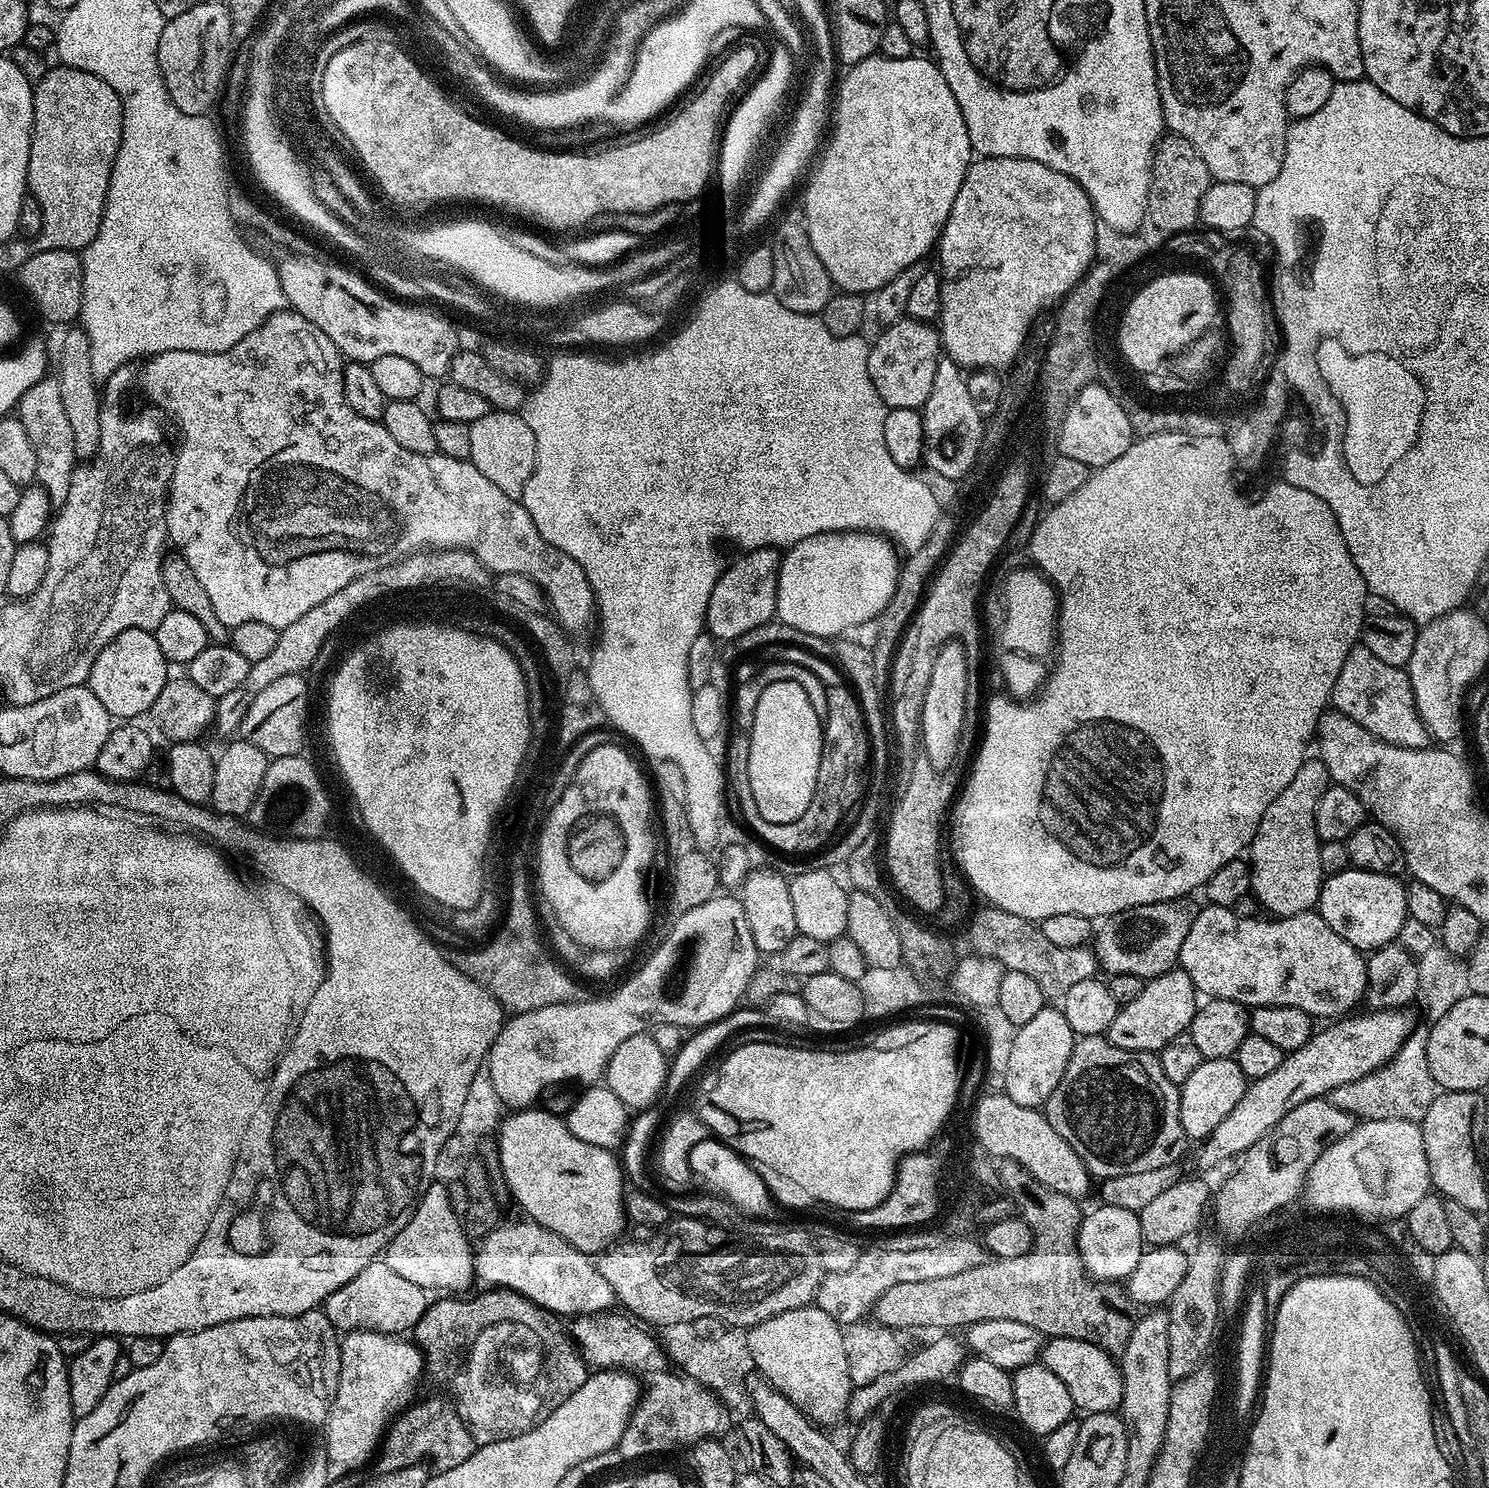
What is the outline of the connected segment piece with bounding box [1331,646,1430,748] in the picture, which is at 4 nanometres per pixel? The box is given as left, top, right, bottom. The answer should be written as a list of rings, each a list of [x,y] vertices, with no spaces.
[[[1357,646],[1350,650],[1346,662],[1342,662],[1342,674],[1338,674],[1338,682],[1334,682],[1331,703],[1387,744],[1422,748],[1429,743],[1429,734],[1416,713],[1407,671],[1390,666],[1390,662],[1382,662],[1382,658],[1374,658],[1368,648]]]

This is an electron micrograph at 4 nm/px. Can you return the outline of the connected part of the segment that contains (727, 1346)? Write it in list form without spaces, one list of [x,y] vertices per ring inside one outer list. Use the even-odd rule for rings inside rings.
[[[674,1322],[663,1325],[660,1332],[660,1342],[667,1357],[678,1364],[676,1366],[683,1375],[694,1377],[700,1384],[711,1389],[730,1410],[737,1410],[746,1404],[748,1374],[753,1373],[755,1364],[745,1329],[729,1327],[722,1338],[703,1338],[693,1333],[692,1322]]]

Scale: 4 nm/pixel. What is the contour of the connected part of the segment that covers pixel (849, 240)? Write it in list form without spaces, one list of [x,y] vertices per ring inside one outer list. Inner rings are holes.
[[[920,54],[910,58],[886,58],[882,55],[871,56],[862,62],[851,65],[847,69],[844,81],[840,84],[834,96],[834,112],[836,108],[836,129],[832,132],[832,141],[820,160],[820,169],[812,176],[808,189],[804,192],[804,217],[803,223],[808,230],[808,237],[814,246],[814,254],[826,266],[833,285],[845,292],[867,294],[886,286],[902,270],[921,263],[928,251],[937,247],[940,231],[946,226],[950,218],[950,206],[954,206],[954,198],[958,198],[958,190],[962,190],[962,182],[966,178],[968,168],[972,165],[974,153],[970,134],[966,130],[966,122],[962,118],[962,110],[958,110],[958,102],[954,98],[954,90],[946,82],[939,63],[935,59],[923,60]]]

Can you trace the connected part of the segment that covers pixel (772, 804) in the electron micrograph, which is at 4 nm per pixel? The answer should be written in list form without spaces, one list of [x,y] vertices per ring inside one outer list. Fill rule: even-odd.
[[[796,678],[768,684],[759,693],[748,759],[750,790],[758,802],[758,814],[768,824],[789,824],[802,818],[814,798],[824,748],[822,716]]]

